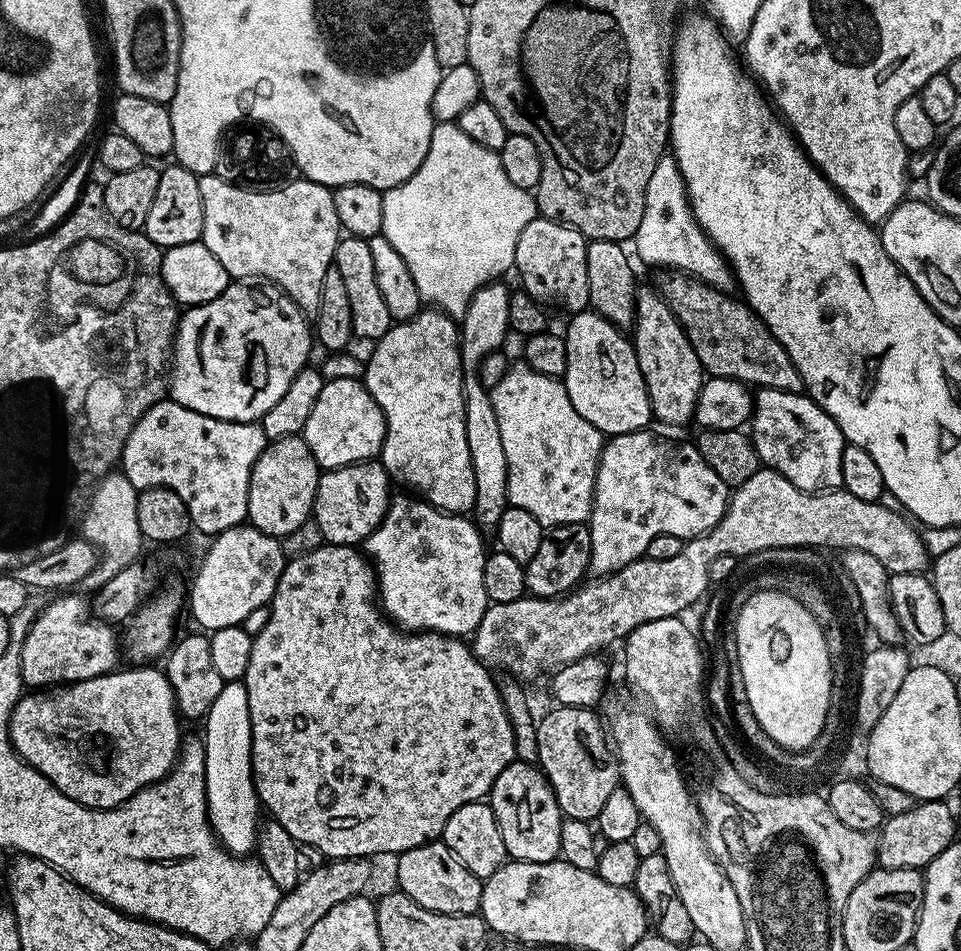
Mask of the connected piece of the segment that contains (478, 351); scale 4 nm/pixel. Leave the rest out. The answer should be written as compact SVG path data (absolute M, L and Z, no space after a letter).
M504 282L484 284L474 294L466 314L459 325L460 361L464 367L464 421L466 422L466 446L470 446L470 462L474 466L474 506L471 515L481 533L495 533L502 514L509 508L508 503L508 467L506 466L506 449L502 446L502 430L498 430L498 414L494 414L494 402L489 389L482 386L479 373L480 364L491 352L501 351L505 347L504 339L510 336L508 319L510 318L510 288Z

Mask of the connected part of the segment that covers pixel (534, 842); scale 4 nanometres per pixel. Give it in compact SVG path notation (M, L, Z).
M513 762L498 774L490 793L490 803L494 810L494 818L498 822L498 830L502 830L502 842L506 842L506 850L512 860L538 862L546 866L560 855L560 822L562 813L552 788L543 772L535 764Z

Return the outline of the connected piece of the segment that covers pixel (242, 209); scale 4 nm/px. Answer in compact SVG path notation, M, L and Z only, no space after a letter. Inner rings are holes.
M214 174L200 176L202 190L202 214L204 234L202 242L226 266L229 277L259 278L281 288L305 314L315 314L322 302L322 278L326 270L333 267L336 247L342 239L338 213L334 210L332 189L326 184L298 178L281 188L269 192L255 192L227 184Z

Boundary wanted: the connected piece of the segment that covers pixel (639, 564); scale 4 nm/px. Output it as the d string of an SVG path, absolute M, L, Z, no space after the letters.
M761 467L746 482L742 482L729 495L728 508L722 518L709 532L691 537L674 554L674 558L649 560L641 558L628 564L622 570L611 572L609 576L593 579L593 584L585 583L567 593L563 598L541 598L525 594L520 600L489 603L482 622L474 633L474 651L480 663L489 669L505 668L509 677L515 677L520 682L532 680L535 676L551 674L558 668L581 660L599 650L604 650L607 644L623 641L638 626L646 622L654 622L658 618L670 618L684 614L691 604L705 599L704 591L710 588L708 575L714 558L719 556L734 556L743 558L755 557L757 553L771 548L810 547L819 550L840 548L839 550L866 550L873 558L882 562L884 569L893 576L923 573L929 567L930 555L924 540L911 528L913 525L895 507L887 508L884 502L862 502L862 498L854 498L854 494L843 490L827 492L803 492L794 482L790 482L773 468Z

